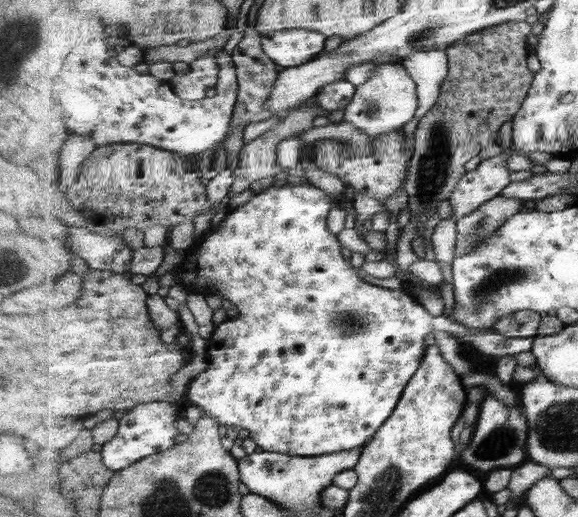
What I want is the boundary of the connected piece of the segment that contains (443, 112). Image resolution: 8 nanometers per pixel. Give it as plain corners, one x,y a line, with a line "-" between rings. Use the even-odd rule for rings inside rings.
506,22
499,26
492,26
486,30
480,30
456,41
445,51
449,56
450,73
442,84
438,103
432,107
429,114
421,118
415,134
414,157
410,159
408,169
408,181
404,183
404,189
408,193
409,222
416,223
417,238
412,241
412,249
421,259
426,258
424,247
424,227
428,218
438,216
437,206
440,200
448,201
452,192
466,175
466,162
476,158
480,150
487,148
492,143
498,144
500,140
500,128
512,120
518,110
522,108
535,82
535,72
529,67
530,47
528,36
532,32
532,26
528,22

